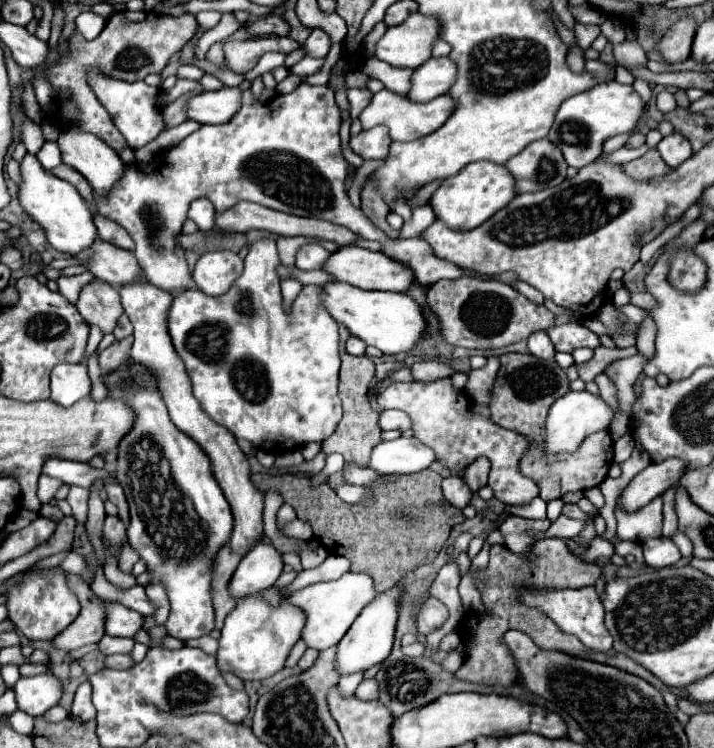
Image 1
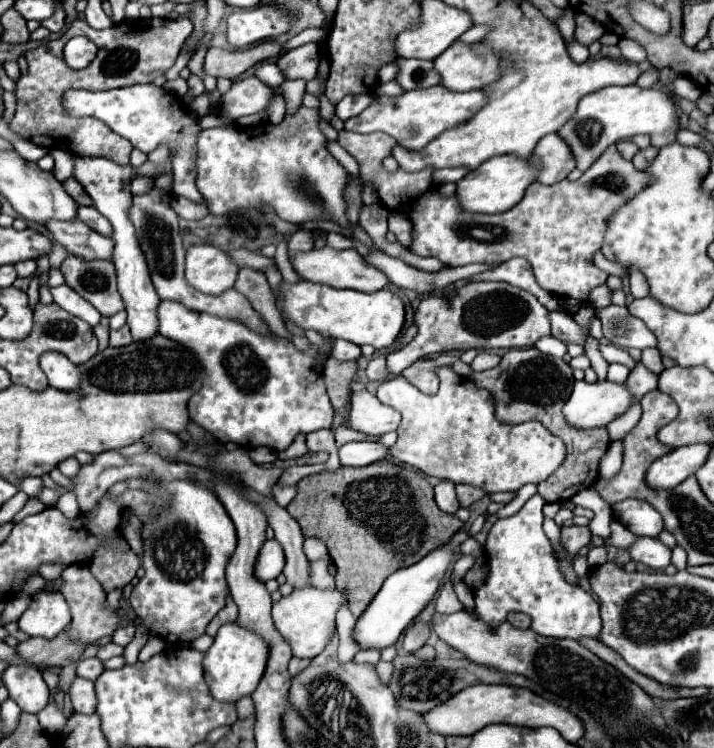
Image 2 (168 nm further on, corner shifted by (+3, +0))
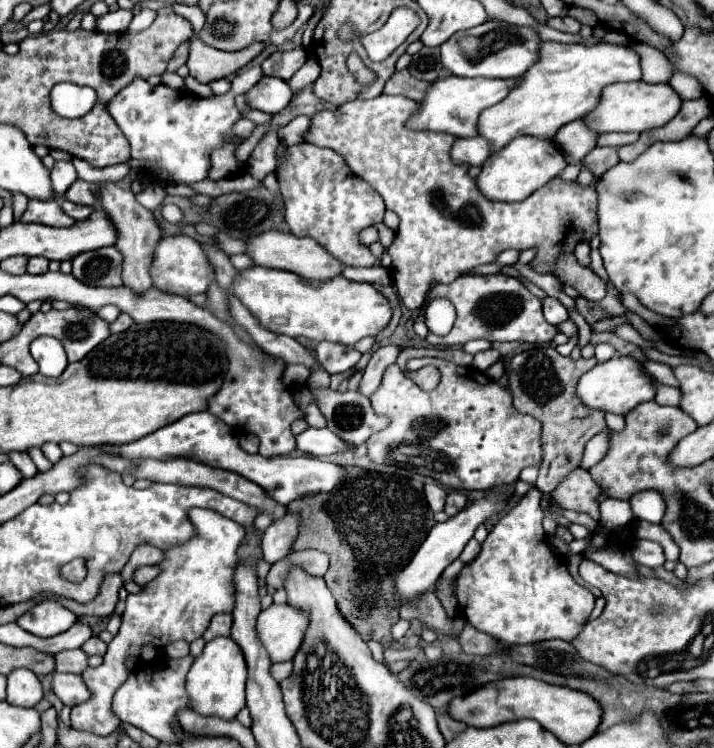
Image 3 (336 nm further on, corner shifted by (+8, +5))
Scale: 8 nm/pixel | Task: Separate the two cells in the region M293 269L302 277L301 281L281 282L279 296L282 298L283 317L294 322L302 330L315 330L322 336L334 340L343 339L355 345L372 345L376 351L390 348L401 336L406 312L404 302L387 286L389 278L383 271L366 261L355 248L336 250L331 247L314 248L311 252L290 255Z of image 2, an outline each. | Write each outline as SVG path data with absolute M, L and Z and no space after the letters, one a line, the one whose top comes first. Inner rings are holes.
M331 247L314 248L311 252L299 252L290 255L290 263L293 269L302 277L302 280L314 283L323 283L335 288L353 289L363 293L373 293L386 289L389 278L383 271L366 261L355 248L336 250Z
M301 280L293 283L281 282L279 296L282 298L283 317L294 322L302 330L315 330L322 336L332 337L334 340L343 339L355 345L372 345L376 351L390 348L401 336L406 312L404 302L396 293L388 288L373 293L363 293L353 289L335 288L323 283Z

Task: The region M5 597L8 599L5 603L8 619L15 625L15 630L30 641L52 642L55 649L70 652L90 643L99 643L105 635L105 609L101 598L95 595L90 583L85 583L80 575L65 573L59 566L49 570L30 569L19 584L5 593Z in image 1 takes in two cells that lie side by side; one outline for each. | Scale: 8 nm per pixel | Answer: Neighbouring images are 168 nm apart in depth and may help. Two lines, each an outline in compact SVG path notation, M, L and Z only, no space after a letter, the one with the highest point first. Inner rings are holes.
M59 566L49 570L30 569L19 584L5 593L5 597L8 599L5 603L8 619L15 625L15 630L30 641L51 642L80 614L80 602L67 585L65 571Z
M65 573L65 576L67 585L80 602L80 614L51 642L55 649L70 652L100 642L105 635L105 609L101 598L92 591L90 583L85 583L80 575Z

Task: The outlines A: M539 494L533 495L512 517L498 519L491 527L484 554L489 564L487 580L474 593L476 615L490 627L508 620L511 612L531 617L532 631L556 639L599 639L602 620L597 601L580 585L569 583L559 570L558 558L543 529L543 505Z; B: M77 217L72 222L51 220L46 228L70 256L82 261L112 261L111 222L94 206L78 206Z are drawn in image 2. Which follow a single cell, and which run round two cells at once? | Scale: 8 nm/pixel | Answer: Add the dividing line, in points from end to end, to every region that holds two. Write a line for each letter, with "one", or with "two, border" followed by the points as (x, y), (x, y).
A: one
B: two, border (77, 218), (93, 229), (109, 238)

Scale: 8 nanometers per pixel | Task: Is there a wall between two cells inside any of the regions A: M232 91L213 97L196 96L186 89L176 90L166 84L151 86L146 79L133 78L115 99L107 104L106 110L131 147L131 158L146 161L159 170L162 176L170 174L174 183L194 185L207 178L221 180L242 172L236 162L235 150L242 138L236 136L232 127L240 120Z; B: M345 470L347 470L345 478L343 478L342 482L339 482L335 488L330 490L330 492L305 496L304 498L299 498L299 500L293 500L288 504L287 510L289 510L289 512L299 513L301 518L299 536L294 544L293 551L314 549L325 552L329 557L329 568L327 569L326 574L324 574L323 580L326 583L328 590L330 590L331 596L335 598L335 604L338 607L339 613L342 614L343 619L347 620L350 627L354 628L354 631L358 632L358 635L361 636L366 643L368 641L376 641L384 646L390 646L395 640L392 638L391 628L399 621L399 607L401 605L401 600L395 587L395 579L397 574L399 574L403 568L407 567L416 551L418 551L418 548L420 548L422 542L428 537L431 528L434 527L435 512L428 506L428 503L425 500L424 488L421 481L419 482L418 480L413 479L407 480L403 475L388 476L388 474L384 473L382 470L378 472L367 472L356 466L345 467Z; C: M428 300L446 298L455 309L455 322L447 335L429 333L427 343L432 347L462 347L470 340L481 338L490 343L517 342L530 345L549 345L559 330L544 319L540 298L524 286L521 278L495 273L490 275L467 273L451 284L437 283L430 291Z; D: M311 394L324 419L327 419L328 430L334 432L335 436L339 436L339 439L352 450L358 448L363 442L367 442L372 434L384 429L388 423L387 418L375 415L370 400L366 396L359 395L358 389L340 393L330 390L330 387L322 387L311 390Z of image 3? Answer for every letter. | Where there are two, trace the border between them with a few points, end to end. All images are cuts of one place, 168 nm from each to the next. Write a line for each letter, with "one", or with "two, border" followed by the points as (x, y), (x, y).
A: two, border (237, 143), (234, 140), (227, 140), (210, 154), (207, 177)
B: one
C: one
D: one

